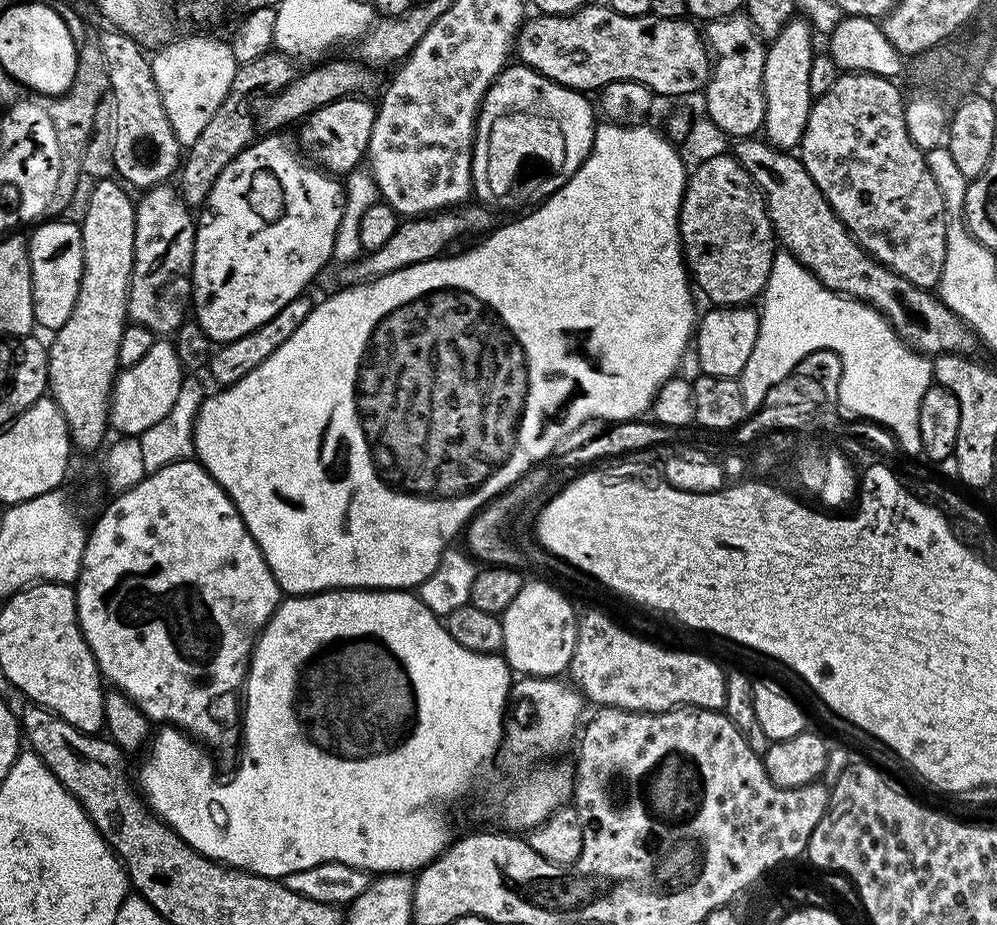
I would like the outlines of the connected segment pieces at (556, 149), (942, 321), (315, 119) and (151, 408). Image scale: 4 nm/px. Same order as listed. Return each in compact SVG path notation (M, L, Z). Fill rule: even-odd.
M519 62L513 63L511 66L504 69L504 71L498 74L498 78L492 83L490 86L490 90L486 90L486 94L484 95L484 100L480 103L480 114L476 121L476 141L474 142L474 146L472 147L472 191L474 193L475 199L479 201L479 203L493 209L499 210L499 208L520 208L519 210L528 210L533 206L539 205L541 200L547 200L549 196L552 196L557 192L562 185L564 185L567 180L573 176L578 170L578 166L582 166L582 162L589 156L592 152L592 143L594 142L594 134L596 133L594 127L594 119L592 120L592 108L594 112L594 104L588 101L589 97L585 95L583 92L575 92L572 88L567 88L566 86L562 86L558 82L554 82L550 78L546 78L542 73L534 71L533 68L528 67L526 64L522 64Z
M755 135L735 141L737 162L754 178L764 196L768 217L779 247L789 252L804 268L809 268L832 292L862 300L884 315L892 329L910 348L935 358L941 354L972 354L978 348L976 333L951 312L929 289L919 288L894 274L865 250L846 225L834 214L830 202L806 174L799 155L776 148Z
M344 96L341 100L314 110L299 125L300 140L305 148L303 151L325 172L340 178L347 177L349 172L355 172L361 167L368 155L370 130L374 130L376 109L377 105L371 99Z
M153 339L146 358L134 366L123 369L117 375L112 390L112 411L110 424L117 433L125 437L140 437L141 434L157 425L174 407L179 387L185 378L185 369L180 367L180 359L176 353L176 345L171 339Z

